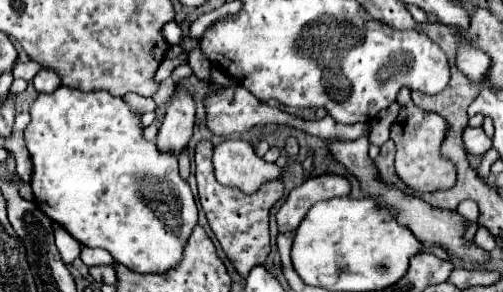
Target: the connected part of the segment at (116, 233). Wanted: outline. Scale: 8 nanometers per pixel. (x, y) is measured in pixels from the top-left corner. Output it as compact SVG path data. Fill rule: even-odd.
M61 85L57 91L49 93L49 95L41 93L37 97L37 101L31 105L29 115L31 115L31 123L25 129L25 143L27 143L27 149L29 149L31 159L33 159L31 189L33 189L33 195L35 195L35 203L39 205L39 209L45 215L49 215L61 227L65 227L65 231L71 233L81 245L107 249L117 259L117 263L125 265L127 269L131 269L135 273L163 273L163 269L171 269L173 265L177 265L183 259L183 249L185 249L187 237L191 237L191 229L195 229L195 225L197 225L197 207L195 207L193 193L191 193L189 185L179 177L177 157L159 153L159 149L153 141L143 139L143 135L141 135L143 129L139 125L139 115L133 113L121 97L113 97L107 91L81 91L81 89L75 89L75 87Z

